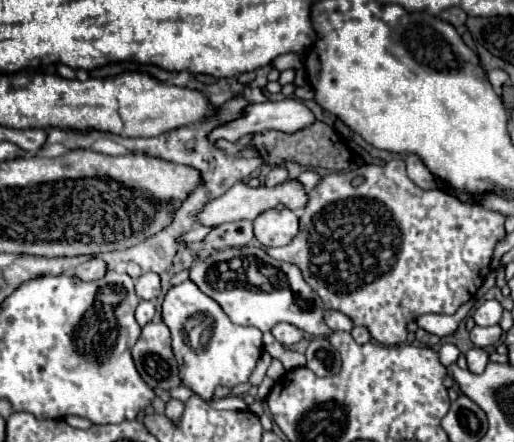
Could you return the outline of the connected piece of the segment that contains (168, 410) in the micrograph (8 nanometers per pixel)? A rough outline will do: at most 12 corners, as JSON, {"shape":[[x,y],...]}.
{"shape":[[169,400],[165,414],[171,420],[179,420],[183,412],[181,400]]}

